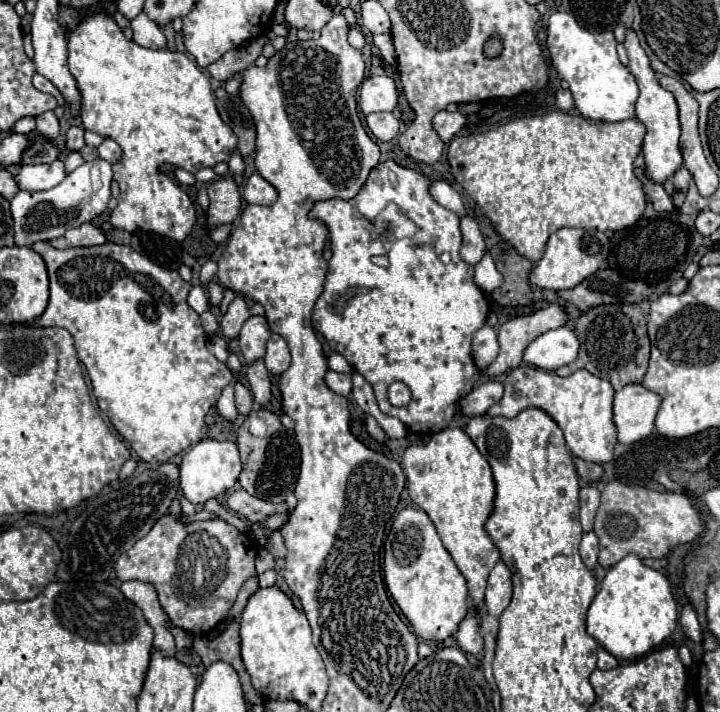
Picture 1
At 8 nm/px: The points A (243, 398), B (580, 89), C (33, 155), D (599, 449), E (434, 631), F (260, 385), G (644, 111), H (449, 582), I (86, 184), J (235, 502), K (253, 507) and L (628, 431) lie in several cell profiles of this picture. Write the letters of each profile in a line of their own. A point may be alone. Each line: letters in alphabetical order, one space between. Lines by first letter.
A
B
C
D
E H
F
G
I
J K
L

